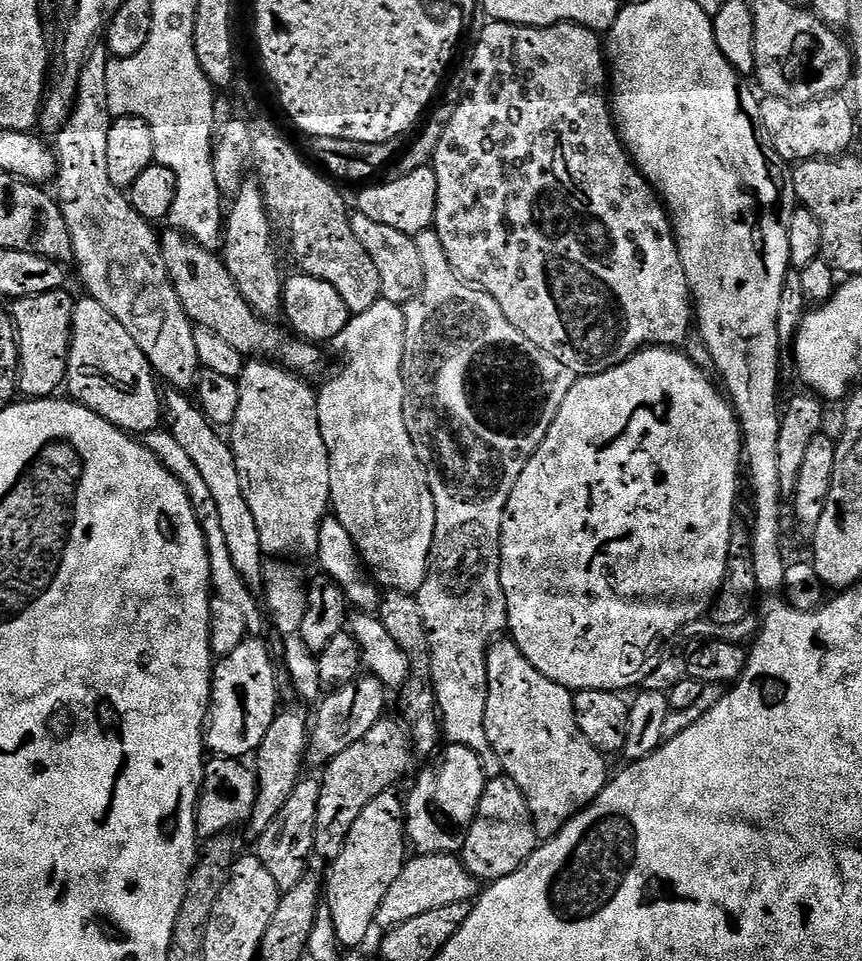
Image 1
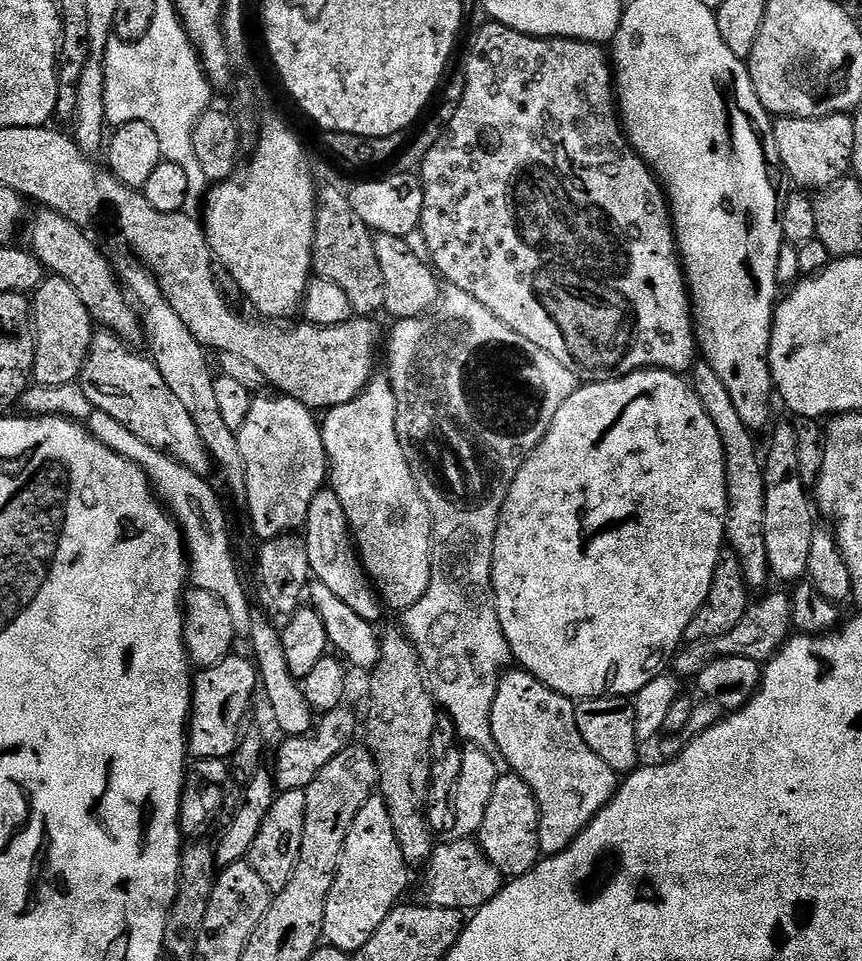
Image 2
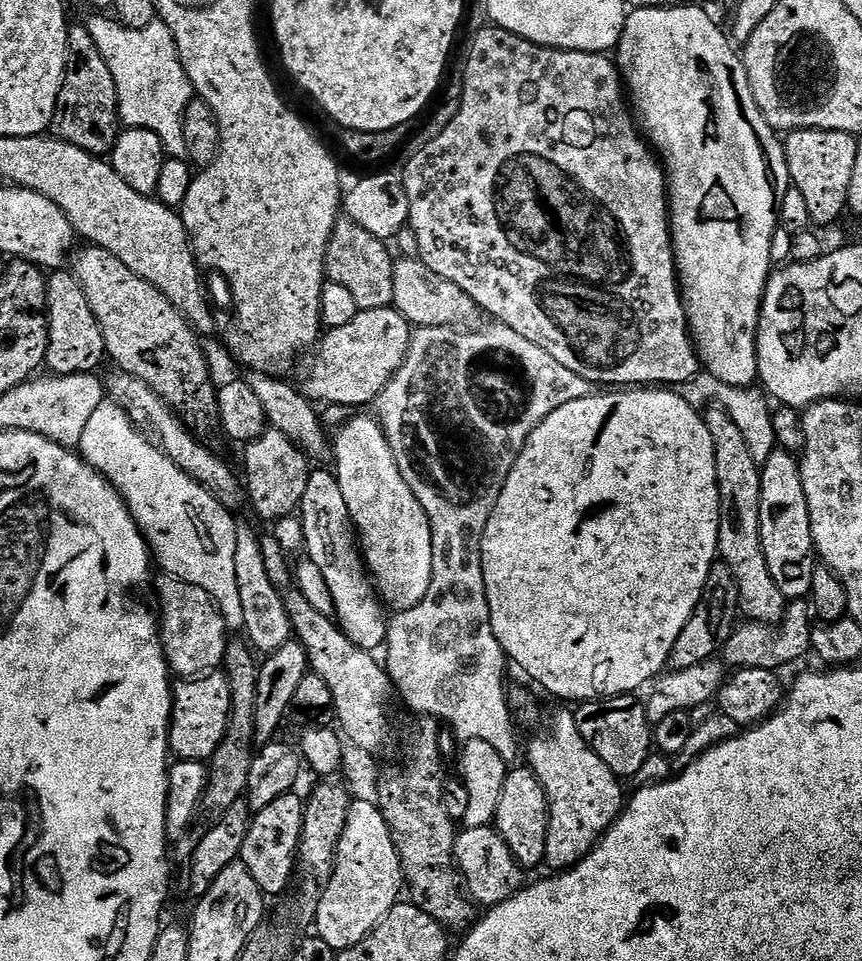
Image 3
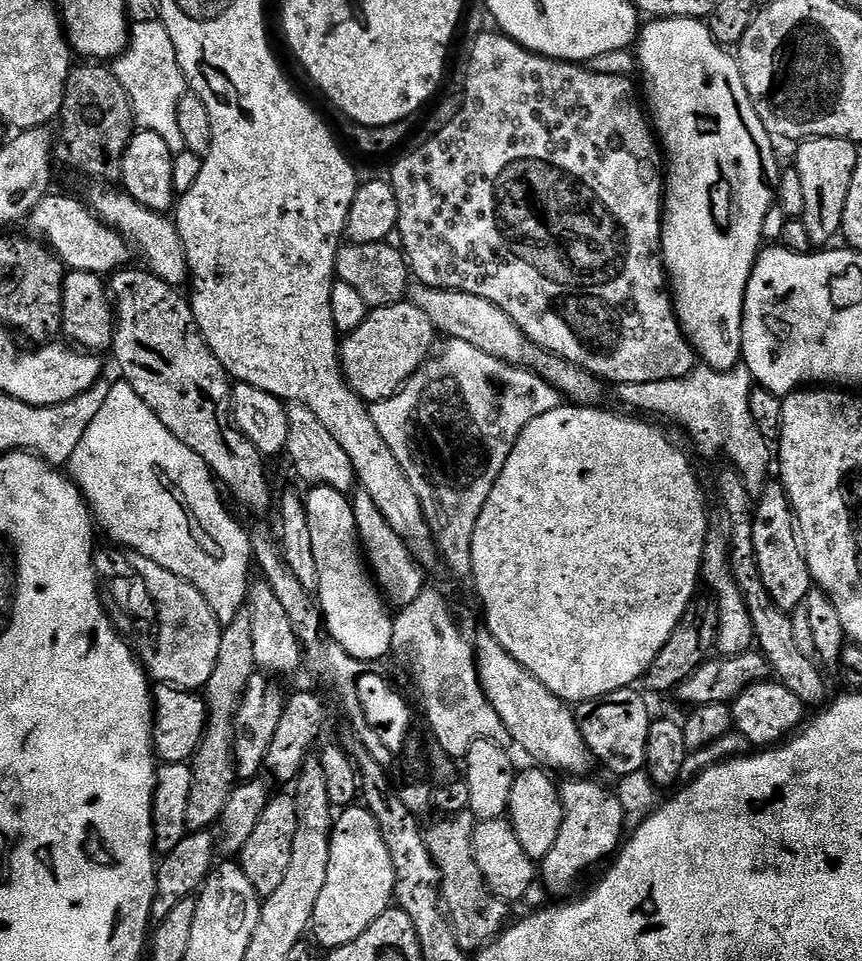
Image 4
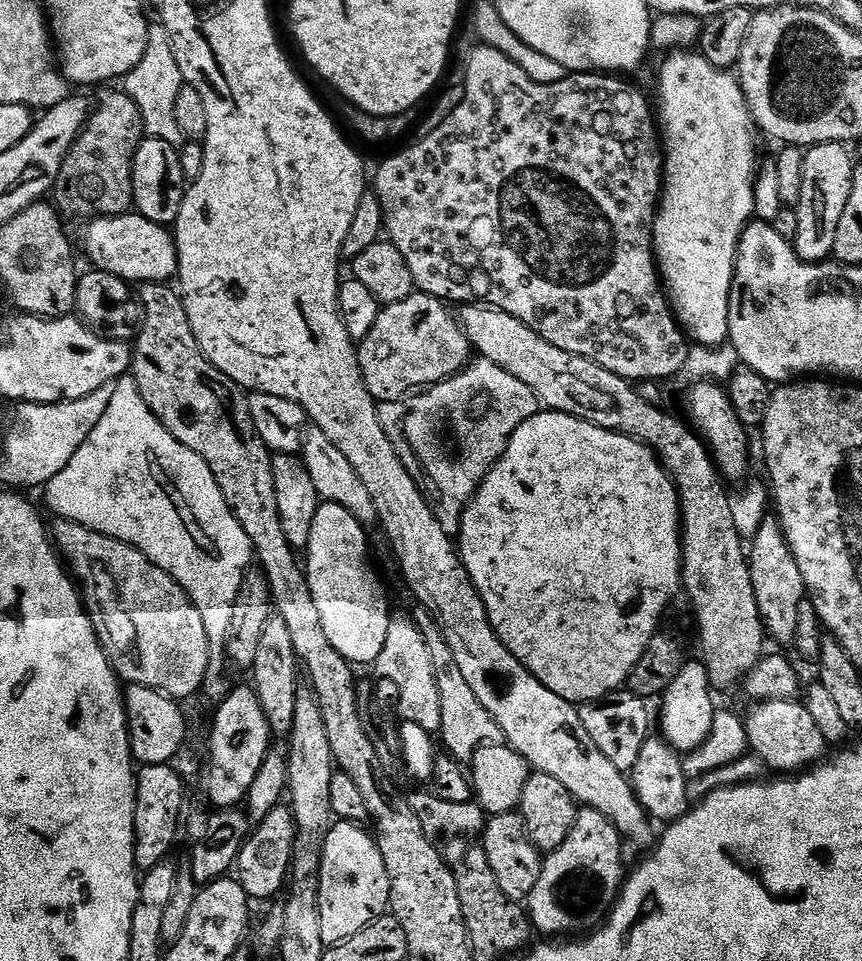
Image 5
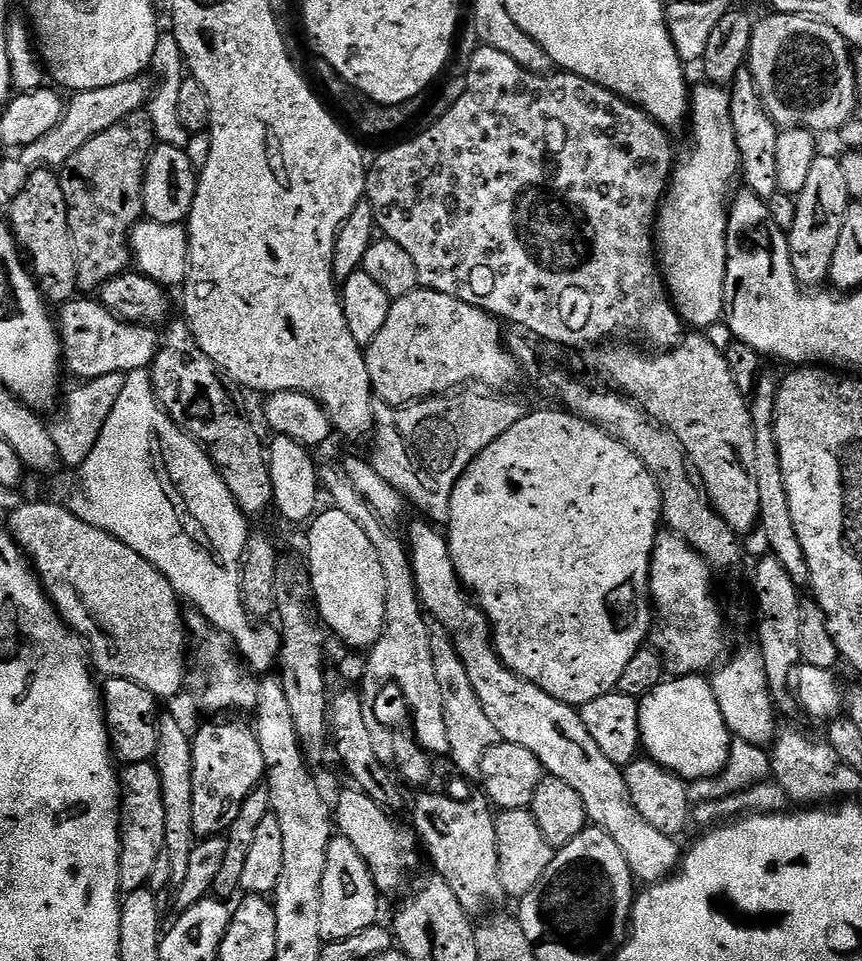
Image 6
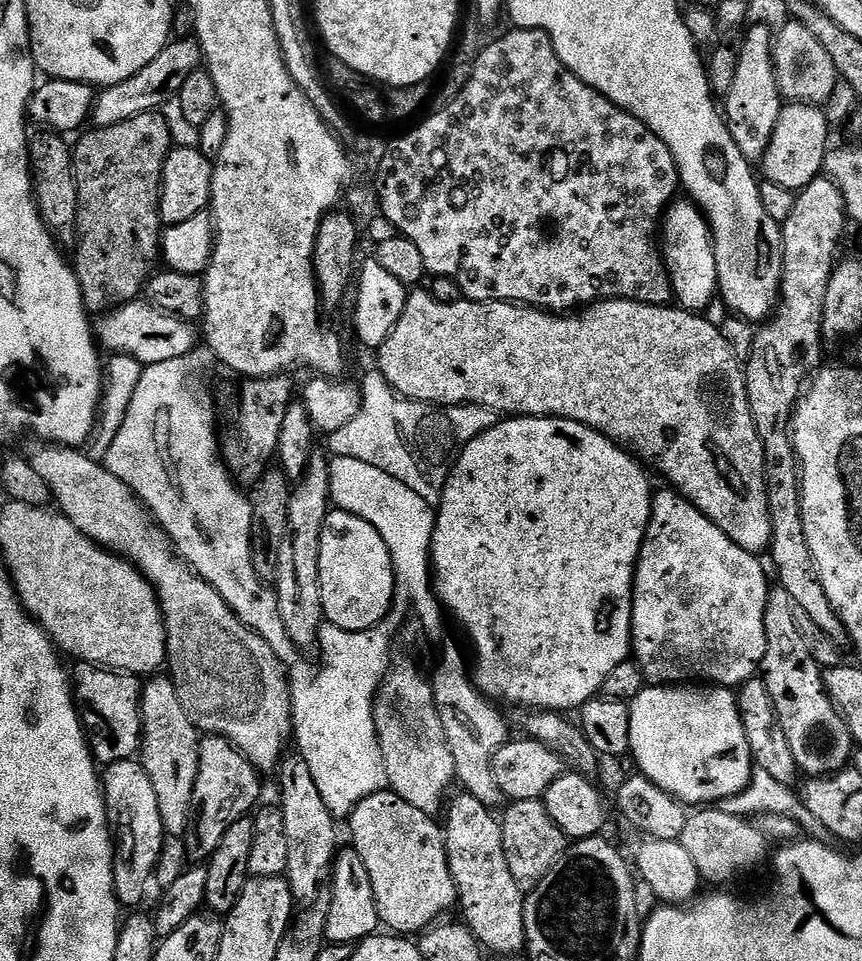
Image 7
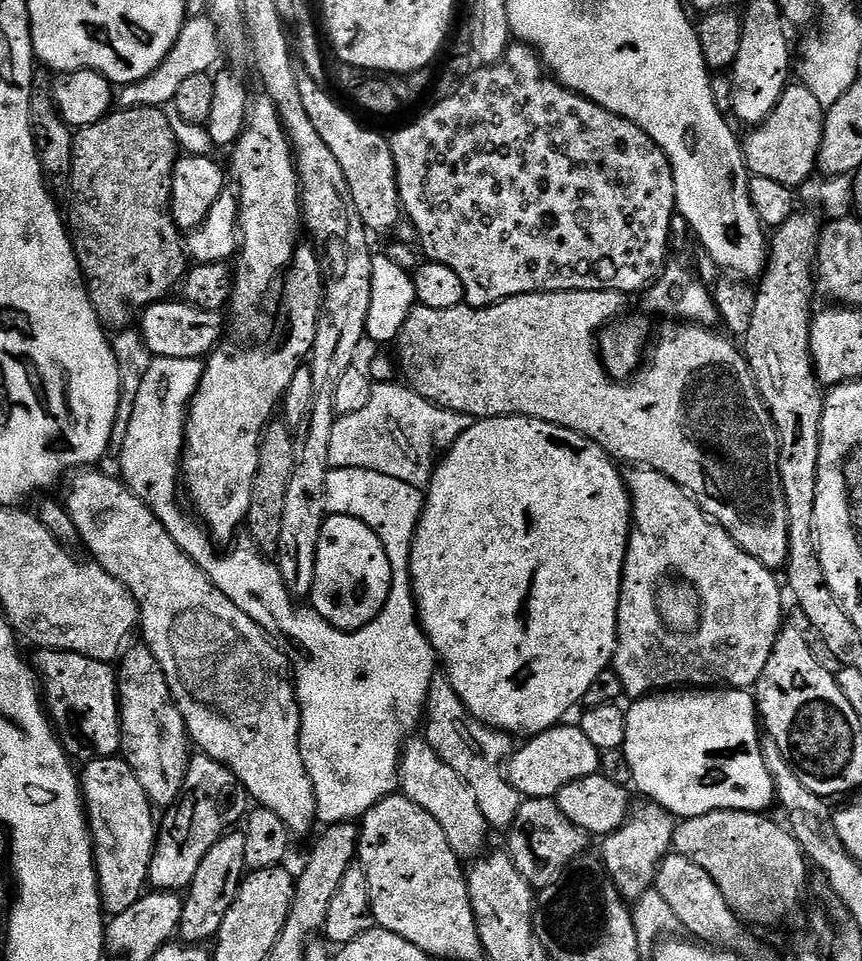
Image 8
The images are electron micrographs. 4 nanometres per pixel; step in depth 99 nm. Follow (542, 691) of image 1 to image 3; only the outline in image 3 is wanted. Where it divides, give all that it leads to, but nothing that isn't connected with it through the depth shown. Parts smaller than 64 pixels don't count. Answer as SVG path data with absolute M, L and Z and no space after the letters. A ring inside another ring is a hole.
M556 712L548 732L526 744L527 767L531 768L548 799L548 833L544 864L552 870L567 870L599 842L624 810L626 792L610 766L590 750L578 734L575 715Z

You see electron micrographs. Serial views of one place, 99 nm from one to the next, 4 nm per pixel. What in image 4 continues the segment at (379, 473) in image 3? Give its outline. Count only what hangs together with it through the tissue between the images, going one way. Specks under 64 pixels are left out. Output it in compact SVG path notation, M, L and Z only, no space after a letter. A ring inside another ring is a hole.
M360 490L351 497L351 502L364 559L385 601L396 610L410 606L410 602L414 602L414 598L418 598L418 594L423 592L426 587L425 569L412 555L406 541L398 538L398 534L394 534L390 522L386 522L386 518L382 518L382 510L378 510L378 506L374 506L374 498L370 498Z

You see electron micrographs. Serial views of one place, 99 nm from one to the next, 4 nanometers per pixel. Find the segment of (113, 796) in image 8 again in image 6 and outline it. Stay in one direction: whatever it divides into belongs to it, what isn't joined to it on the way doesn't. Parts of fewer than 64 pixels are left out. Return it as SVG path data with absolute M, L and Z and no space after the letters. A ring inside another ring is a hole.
M155 763L129 764L119 773L122 793L120 833L120 886L125 893L145 887L156 872L156 863L165 855L166 806L162 802L162 782Z

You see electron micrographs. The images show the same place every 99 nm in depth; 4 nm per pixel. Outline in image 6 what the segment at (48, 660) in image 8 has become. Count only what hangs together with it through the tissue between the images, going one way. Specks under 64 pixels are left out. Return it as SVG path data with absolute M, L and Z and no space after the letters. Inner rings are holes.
M109 679L107 683L102 688L102 703L110 733L110 748L115 759L124 760L125 765L149 763L156 755L160 737L162 711L160 712L158 697L150 694L146 686L138 686L138 682Z

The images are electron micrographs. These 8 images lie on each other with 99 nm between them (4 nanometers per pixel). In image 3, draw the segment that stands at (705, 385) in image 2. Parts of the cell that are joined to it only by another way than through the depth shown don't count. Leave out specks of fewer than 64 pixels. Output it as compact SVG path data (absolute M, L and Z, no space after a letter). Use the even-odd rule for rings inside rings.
M714 404L705 409L704 421L714 438L714 466L718 470L718 522L719 559L734 574L736 606L745 621L756 626L775 626L784 616L786 601L782 590L766 567L766 554L762 554L760 511L762 510L762 482L760 465L756 464L746 447L742 433L724 408Z

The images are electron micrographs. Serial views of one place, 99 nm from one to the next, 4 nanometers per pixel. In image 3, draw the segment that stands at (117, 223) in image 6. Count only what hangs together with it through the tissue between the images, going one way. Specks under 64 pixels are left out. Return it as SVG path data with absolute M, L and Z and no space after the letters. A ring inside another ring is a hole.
M73 23L68 30L68 57L66 58L66 74L62 82L62 90L58 94L58 106L52 119L51 135L62 142L70 142L82 150L86 150L91 156L107 157L112 147L116 145L116 139L120 137L122 125L118 112L118 90L114 86L114 74L110 74L110 66L98 54L98 46L94 38L89 34L83 23Z

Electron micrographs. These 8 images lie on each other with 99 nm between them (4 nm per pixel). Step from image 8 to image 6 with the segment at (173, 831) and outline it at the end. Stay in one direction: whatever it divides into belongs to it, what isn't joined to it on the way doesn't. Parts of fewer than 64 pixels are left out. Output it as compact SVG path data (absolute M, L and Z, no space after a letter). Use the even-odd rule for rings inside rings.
M204 724L192 736L192 781L194 782L194 830L197 837L207 838L210 836L219 836L227 833L232 827L234 818L238 818L238 810L242 810L242 802L246 802L246 798L254 791L255 788L261 787L262 781L265 779L264 760L262 756L262 746L259 745L259 738L251 727L248 728L244 724Z

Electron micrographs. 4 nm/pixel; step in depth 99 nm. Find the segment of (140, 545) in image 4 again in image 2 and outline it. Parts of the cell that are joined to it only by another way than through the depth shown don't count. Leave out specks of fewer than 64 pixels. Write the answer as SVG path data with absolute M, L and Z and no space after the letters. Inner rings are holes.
M93 411L86 421L86 427L94 438L98 438L98 442L102 442L102 446L114 450L122 458L144 469L159 499L172 513L181 532L184 533L191 583L214 594L214 598L218 598L218 602L222 602L222 606L230 610L236 633L246 634L252 625L254 605L248 601L248 592L240 581L240 572L236 569L235 558L232 557L232 540L228 537L228 520L224 517L224 508L220 505L215 490L207 484L209 481L174 463L169 456L146 446L146 442L134 438L134 434L130 434L130 430L122 426L122 422L114 422L110 414Z

